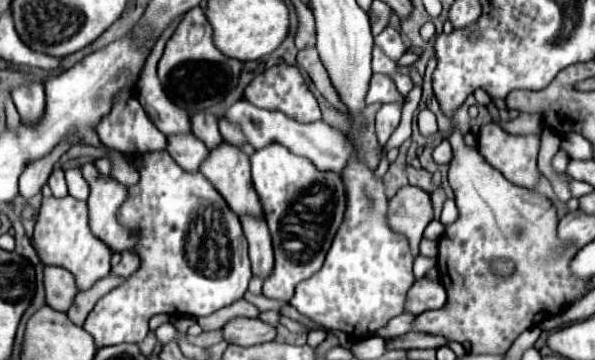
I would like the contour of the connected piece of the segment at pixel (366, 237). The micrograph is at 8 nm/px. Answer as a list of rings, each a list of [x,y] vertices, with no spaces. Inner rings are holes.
[[[357,154],[349,160],[341,176],[347,188],[345,220],[327,252],[323,268],[297,284],[289,304],[327,330],[343,330],[357,342],[375,336],[387,320],[403,312],[405,294],[415,278],[409,242],[387,226],[383,182],[373,178],[373,172],[357,160]]]

